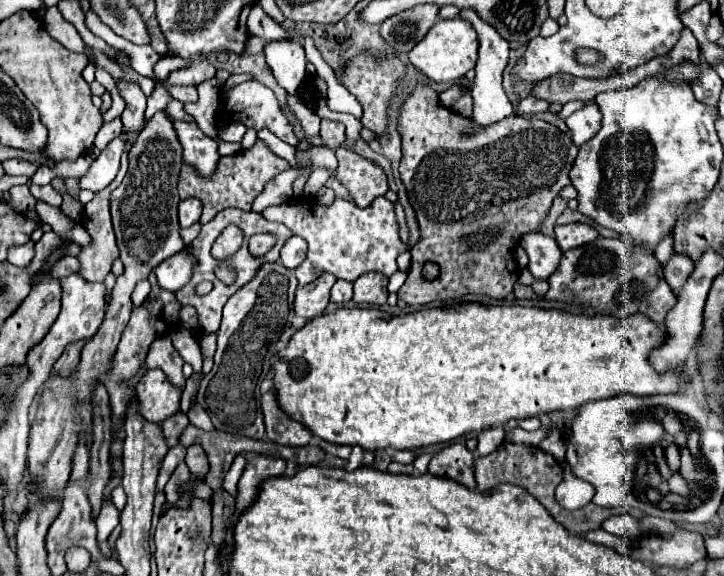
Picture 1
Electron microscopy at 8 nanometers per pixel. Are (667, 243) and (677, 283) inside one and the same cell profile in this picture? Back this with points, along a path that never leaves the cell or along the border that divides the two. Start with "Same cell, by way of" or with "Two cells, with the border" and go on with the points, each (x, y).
Two cells, with the border (664, 266), (665, 263), (668, 261), (668, 258), (671, 258), (671, 255), (674, 252)

